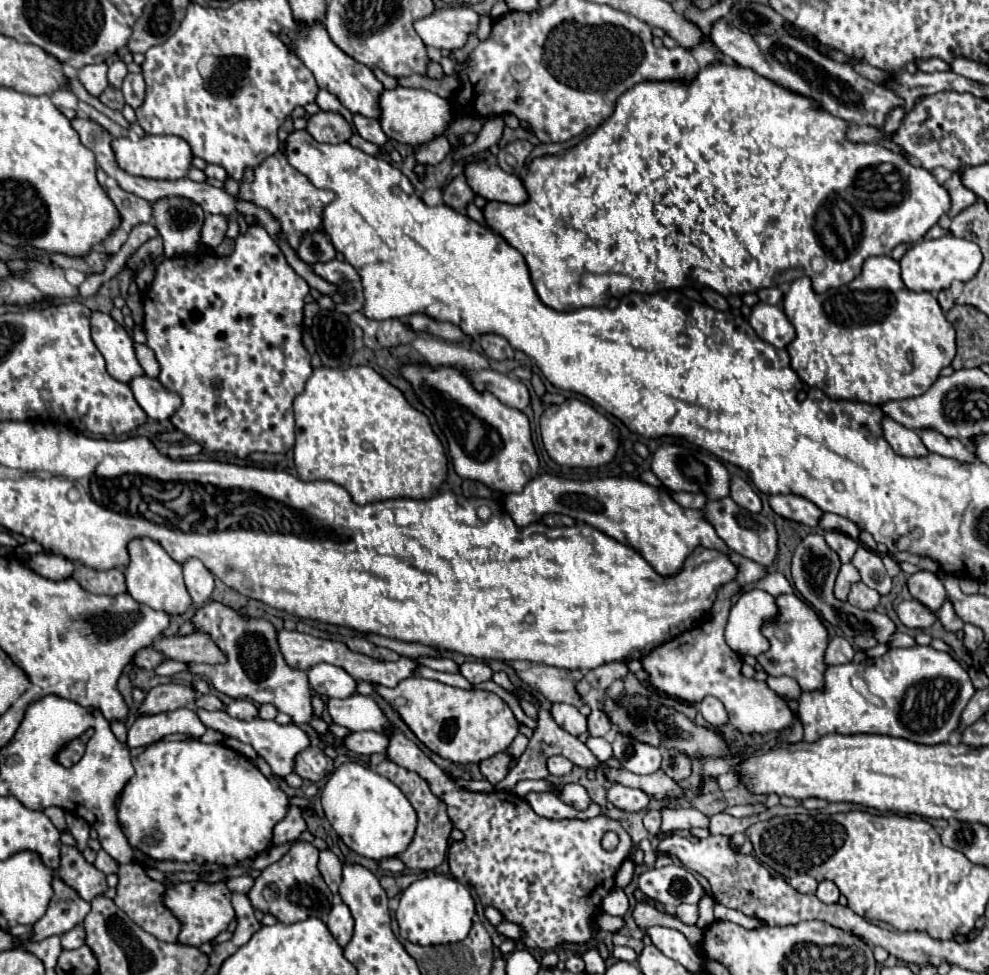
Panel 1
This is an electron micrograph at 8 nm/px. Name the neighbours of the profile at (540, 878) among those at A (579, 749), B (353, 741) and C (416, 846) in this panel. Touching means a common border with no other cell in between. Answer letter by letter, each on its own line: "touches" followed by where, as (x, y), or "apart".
A: touches (502, 790)
B: touches (388, 745)
C: touches (428, 786)

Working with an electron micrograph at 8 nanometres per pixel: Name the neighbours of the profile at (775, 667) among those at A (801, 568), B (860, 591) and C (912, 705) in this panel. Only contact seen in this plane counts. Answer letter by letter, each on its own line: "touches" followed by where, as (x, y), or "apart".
A: touches (811, 607)
B: apart
C: touches (822, 685)

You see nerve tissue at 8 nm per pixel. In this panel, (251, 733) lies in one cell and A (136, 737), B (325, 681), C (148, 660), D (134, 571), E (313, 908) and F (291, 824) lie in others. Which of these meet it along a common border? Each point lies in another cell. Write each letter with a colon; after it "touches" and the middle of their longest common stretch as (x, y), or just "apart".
A: touches (199, 718)
B: apart
C: apart
D: apart
E: apart
F: apart

